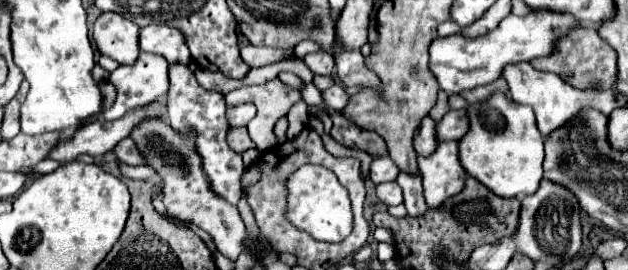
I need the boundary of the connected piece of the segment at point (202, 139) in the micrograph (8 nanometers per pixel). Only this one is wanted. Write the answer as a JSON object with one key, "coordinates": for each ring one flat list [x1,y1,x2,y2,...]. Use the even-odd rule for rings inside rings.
{"coordinates":[[171,65,169,67,169,79,171,87,167,93,167,115,171,121,171,127,179,131,181,135,187,135,195,141,195,149,201,155,203,161,203,173,209,179,211,191,225,199,231,205,237,205,241,199,241,175,245,171,243,159,239,153,235,153,227,141,225,135,229,131,229,123,225,119,225,99,219,93,205,91,193,71,183,65]]}

